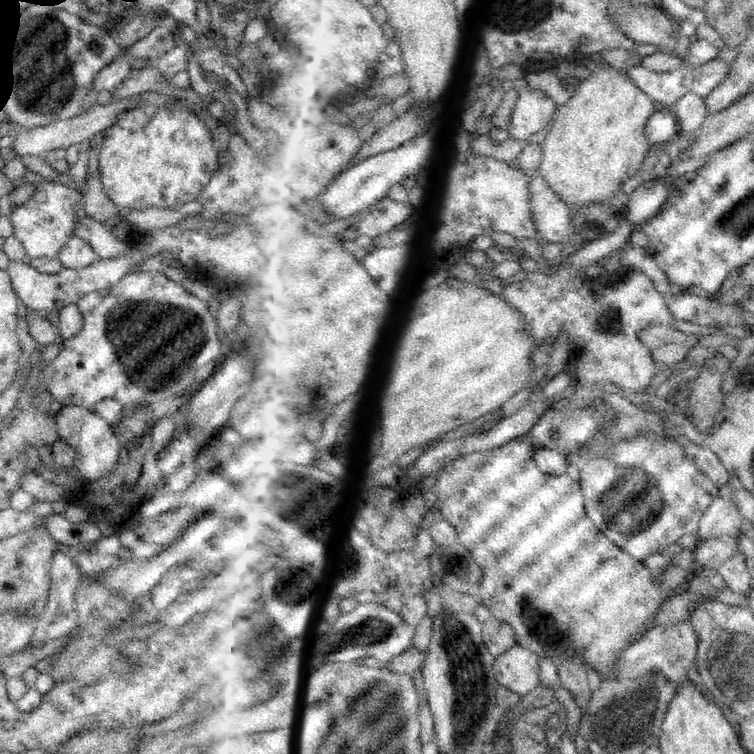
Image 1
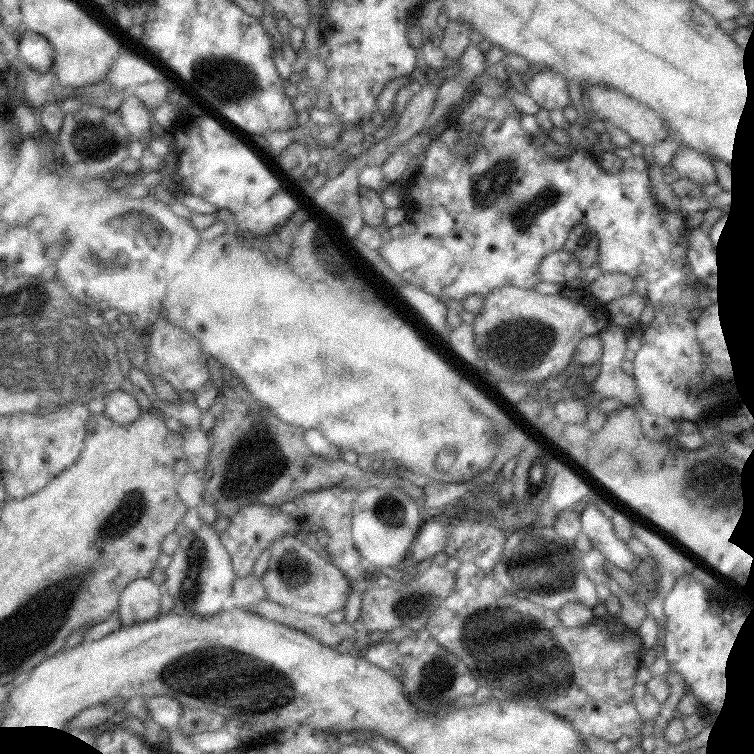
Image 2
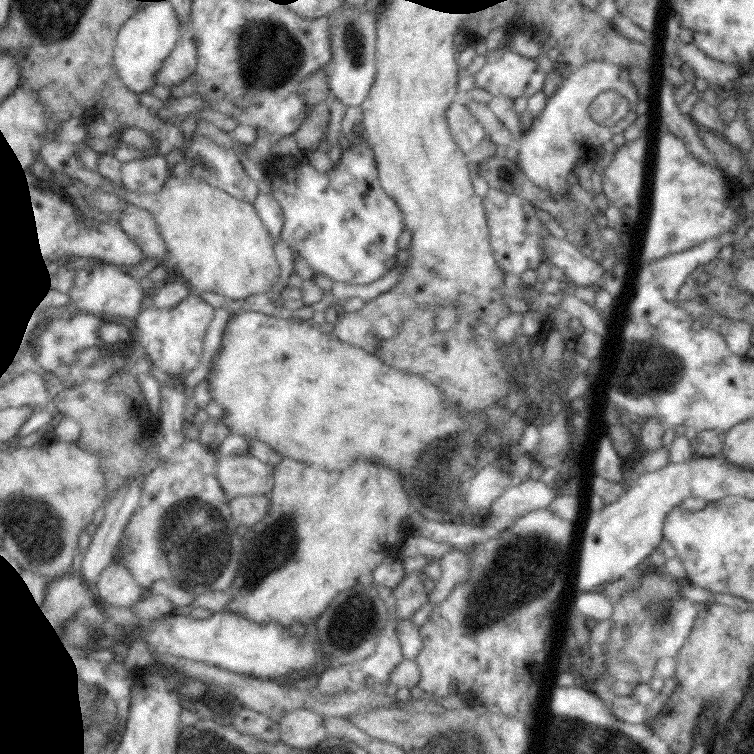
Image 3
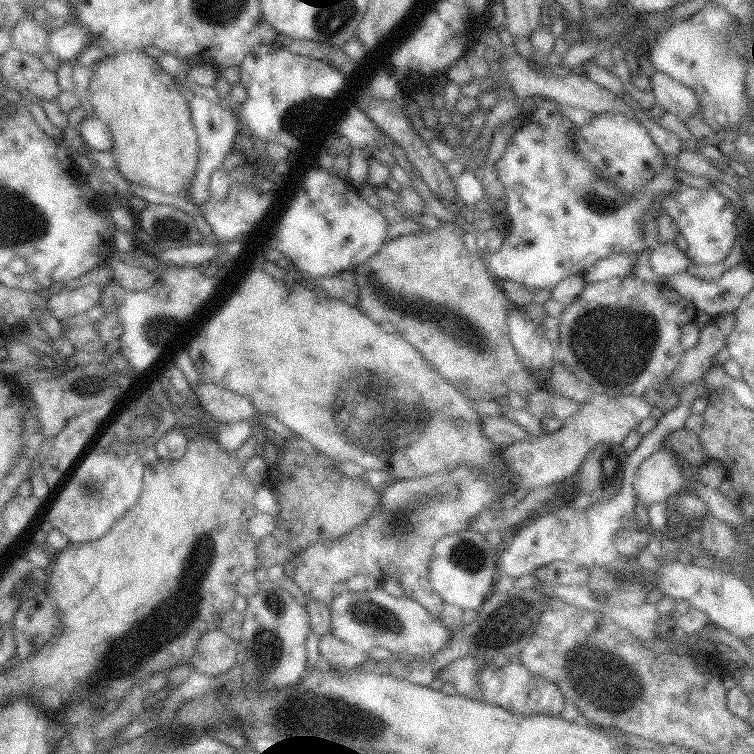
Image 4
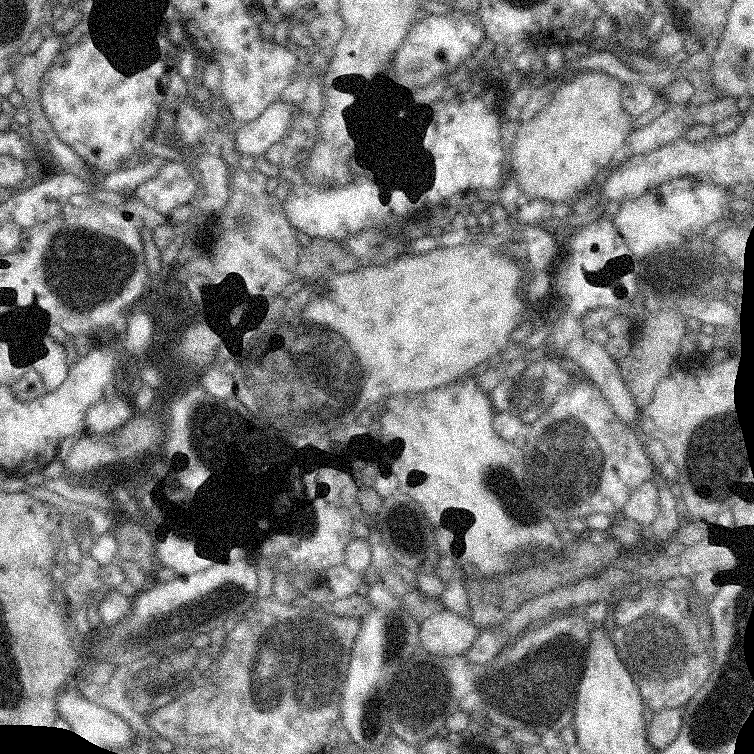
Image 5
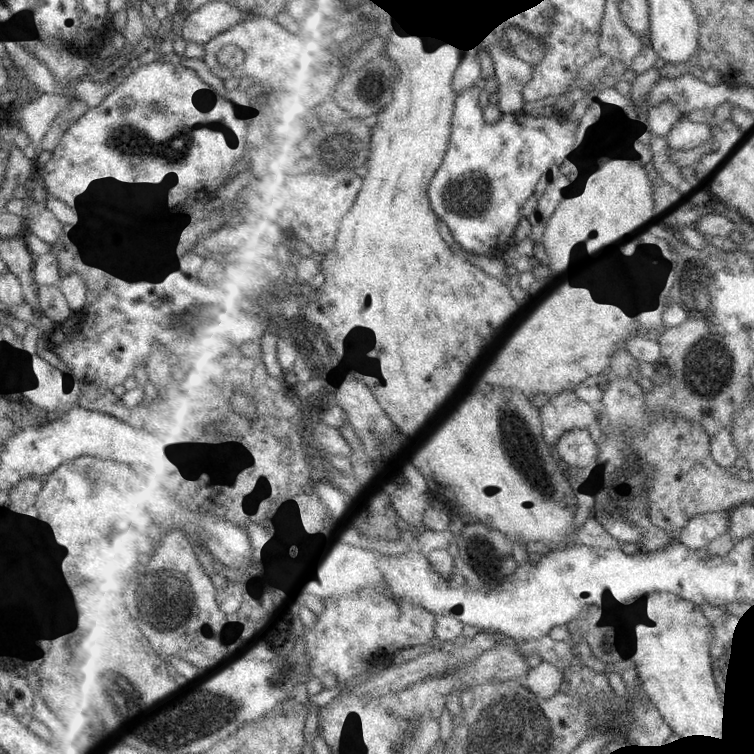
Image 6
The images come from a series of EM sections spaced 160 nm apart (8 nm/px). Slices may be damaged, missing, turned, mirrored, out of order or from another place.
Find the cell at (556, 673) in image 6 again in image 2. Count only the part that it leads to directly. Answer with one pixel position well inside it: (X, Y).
(141, 602)

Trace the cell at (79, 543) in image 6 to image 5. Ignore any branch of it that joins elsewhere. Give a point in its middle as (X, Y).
(21, 439)

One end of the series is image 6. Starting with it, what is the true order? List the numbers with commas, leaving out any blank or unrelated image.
6, 3, 5, 1, 4, 2

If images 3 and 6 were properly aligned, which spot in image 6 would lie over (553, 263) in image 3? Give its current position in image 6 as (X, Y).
(288, 236)

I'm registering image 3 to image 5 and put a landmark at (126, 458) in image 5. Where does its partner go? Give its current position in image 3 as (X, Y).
(604, 563)

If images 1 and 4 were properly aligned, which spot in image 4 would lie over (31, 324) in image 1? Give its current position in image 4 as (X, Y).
(727, 327)

